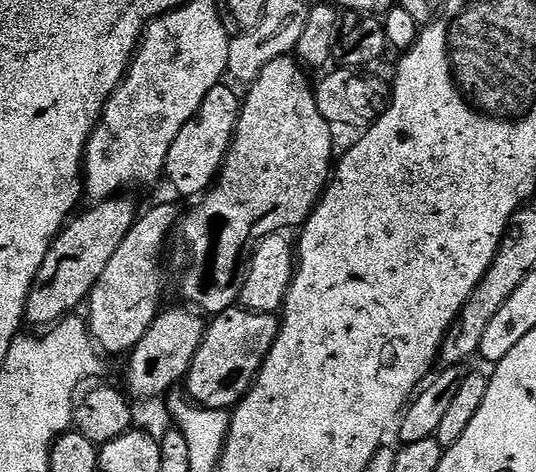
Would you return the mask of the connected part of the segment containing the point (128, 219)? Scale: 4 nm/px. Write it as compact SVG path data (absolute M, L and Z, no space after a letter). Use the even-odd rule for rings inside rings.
M118 194L112 200L94 203L89 206L93 208L87 209L85 213L82 211L62 228L47 258L43 258L43 266L39 266L39 274L33 280L33 288L29 292L25 319L30 325L52 326L58 320L76 313L77 307L80 304L82 307L88 301L89 292L95 282L99 282L99 274L103 274L107 262L111 262L115 250L119 250L123 238L127 238L131 226L137 221L139 207L135 201L125 198Z

